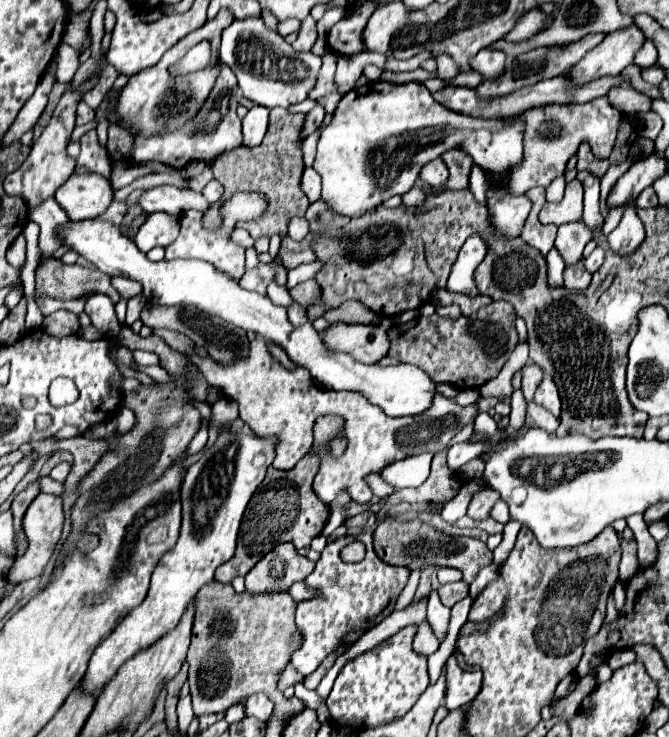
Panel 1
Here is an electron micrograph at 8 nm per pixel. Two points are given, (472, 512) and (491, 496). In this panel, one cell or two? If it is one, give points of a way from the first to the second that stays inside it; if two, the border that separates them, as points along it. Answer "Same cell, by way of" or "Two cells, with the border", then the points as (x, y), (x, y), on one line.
Same cell, by way of (483, 510)

